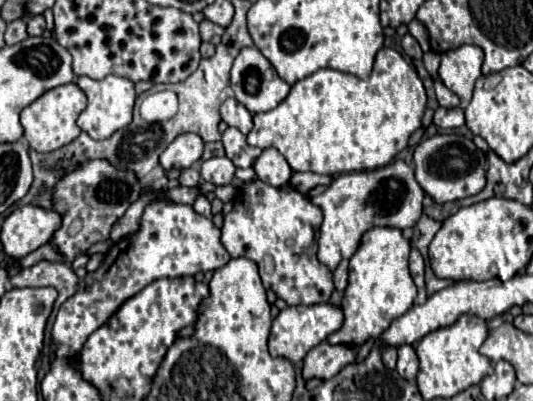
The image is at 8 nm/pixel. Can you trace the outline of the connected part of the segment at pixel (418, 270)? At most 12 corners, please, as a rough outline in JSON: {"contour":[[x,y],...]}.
{"contour":[[413,246],[409,256],[409,270],[419,294],[425,292],[423,258]]}

